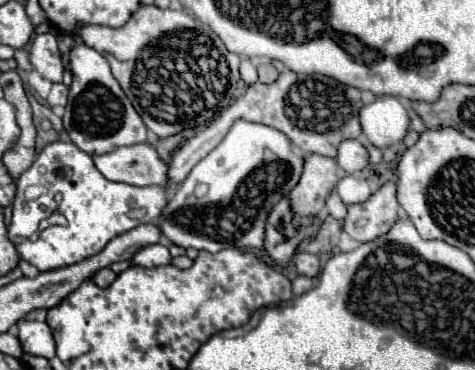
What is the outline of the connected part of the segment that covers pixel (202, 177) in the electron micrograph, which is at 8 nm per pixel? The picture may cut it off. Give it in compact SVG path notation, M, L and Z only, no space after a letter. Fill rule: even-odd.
M239 120L231 126L223 142L189 172L155 224L173 244L183 248L207 252L231 246L261 250L269 210L297 186L303 164L303 156L293 150L291 140L283 132ZM199 184L207 186L207 194L201 198L195 196Z

